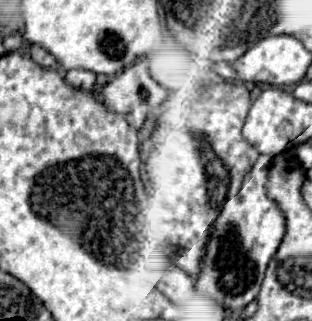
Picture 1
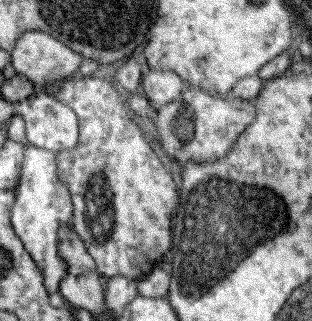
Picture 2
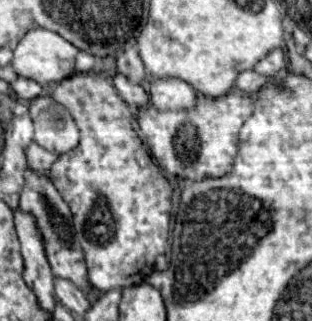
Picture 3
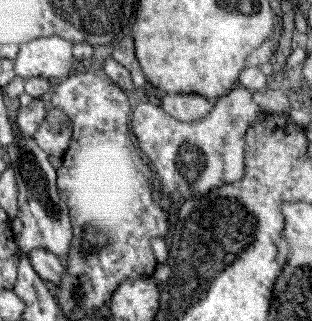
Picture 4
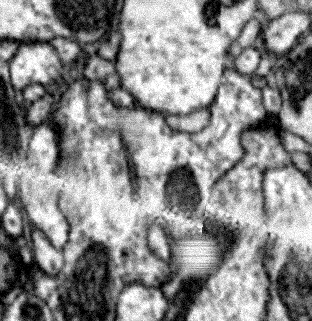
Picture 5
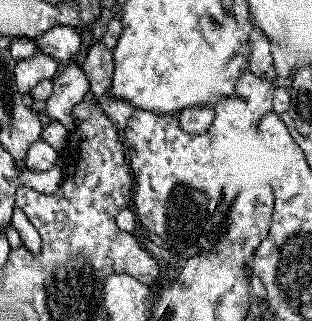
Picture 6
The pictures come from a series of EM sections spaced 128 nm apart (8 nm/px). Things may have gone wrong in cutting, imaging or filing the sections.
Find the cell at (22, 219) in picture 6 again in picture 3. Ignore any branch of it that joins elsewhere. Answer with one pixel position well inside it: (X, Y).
(69, 295)

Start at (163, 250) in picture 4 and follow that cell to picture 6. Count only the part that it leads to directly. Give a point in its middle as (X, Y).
(126, 221)

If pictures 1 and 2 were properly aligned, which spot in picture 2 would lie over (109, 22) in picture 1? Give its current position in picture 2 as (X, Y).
(212, 37)

